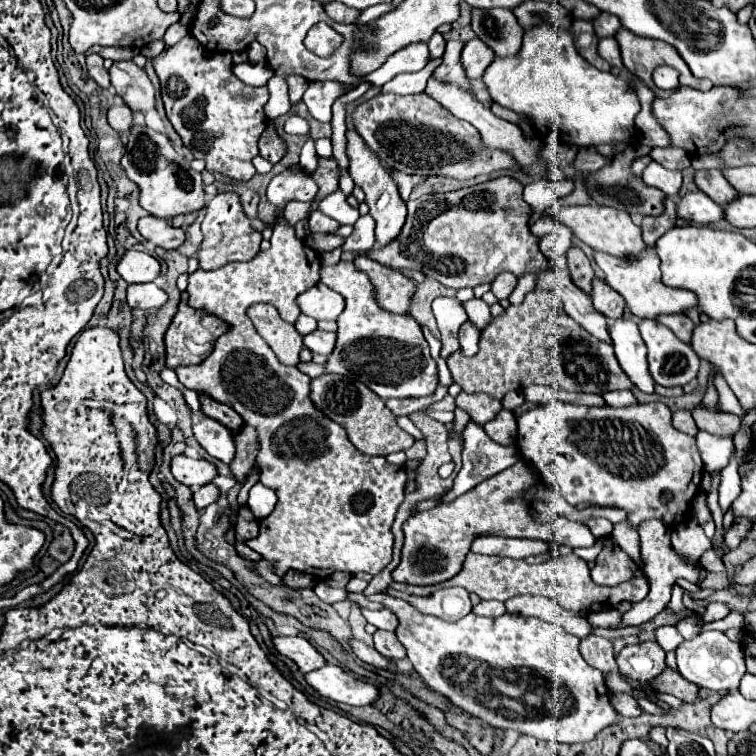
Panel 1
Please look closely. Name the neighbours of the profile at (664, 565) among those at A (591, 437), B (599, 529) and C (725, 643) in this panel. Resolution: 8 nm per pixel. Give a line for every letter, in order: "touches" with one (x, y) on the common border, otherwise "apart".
A: touches (655, 519)
B: apart
C: apart

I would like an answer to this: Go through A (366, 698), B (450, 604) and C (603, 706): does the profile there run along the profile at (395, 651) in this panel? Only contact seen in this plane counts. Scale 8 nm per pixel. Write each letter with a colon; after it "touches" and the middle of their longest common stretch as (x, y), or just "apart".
A: apart
B: apart
C: touches (401, 643)

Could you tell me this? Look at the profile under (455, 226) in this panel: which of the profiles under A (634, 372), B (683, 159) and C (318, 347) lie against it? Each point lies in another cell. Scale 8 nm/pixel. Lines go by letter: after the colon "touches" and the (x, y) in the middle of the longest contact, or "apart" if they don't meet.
A: touches (609, 332)
B: apart
C: apart

